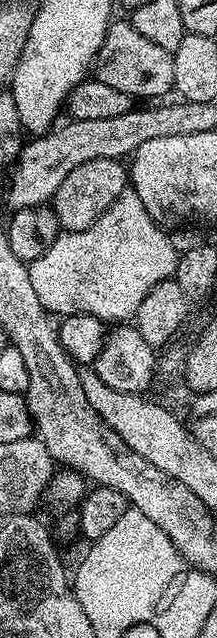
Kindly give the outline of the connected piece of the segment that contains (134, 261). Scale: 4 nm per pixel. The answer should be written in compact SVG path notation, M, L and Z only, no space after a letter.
M127 190L122 193L120 199L117 200L95 224L88 226L82 232L63 231L56 238L56 242L52 242L52 246L48 246L48 250L44 250L44 254L40 258L36 258L28 265L32 287L36 290L36 295L42 305L46 307L47 313L53 314L55 317L61 318L64 316L71 316L72 314L92 314L104 322L133 321L136 310L140 310L140 302L144 302L144 298L148 298L148 290L152 290L152 286L156 286L160 282L174 279L174 271L178 265L180 252L179 249L174 249L173 242L162 232L165 231L150 217L148 210L144 210L144 202L140 202L140 198L133 190Z

